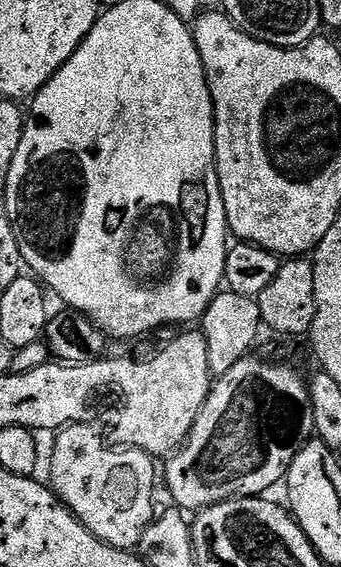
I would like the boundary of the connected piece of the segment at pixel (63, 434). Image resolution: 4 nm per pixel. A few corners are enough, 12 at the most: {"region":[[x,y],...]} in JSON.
{"region":[[97,426],[53,436],[49,486],[100,541],[137,548],[154,463]]}

